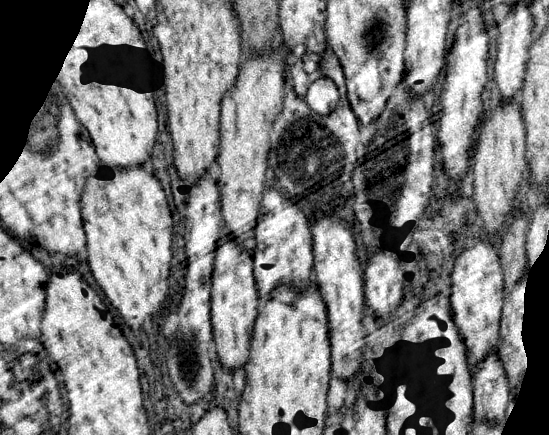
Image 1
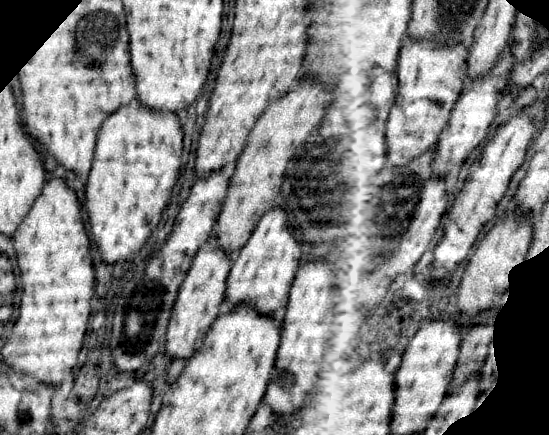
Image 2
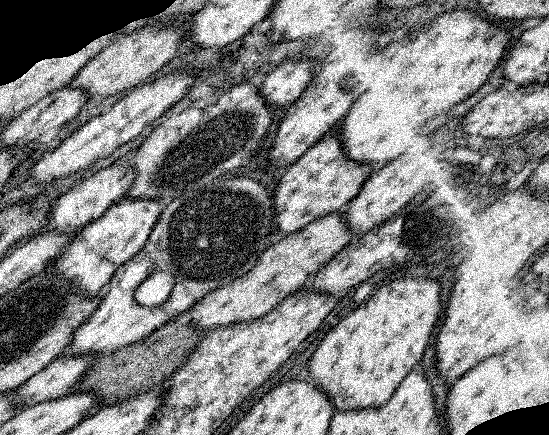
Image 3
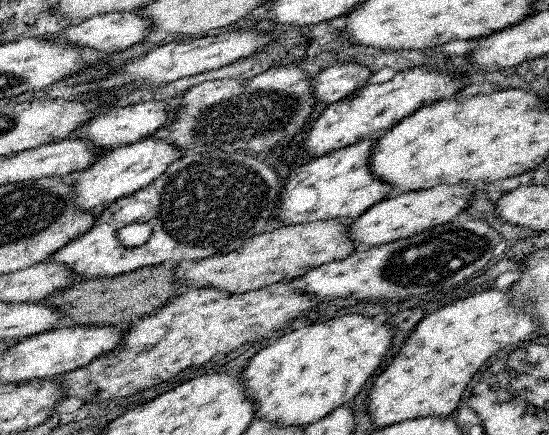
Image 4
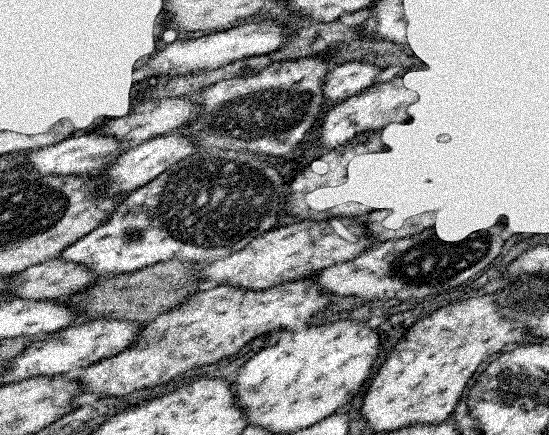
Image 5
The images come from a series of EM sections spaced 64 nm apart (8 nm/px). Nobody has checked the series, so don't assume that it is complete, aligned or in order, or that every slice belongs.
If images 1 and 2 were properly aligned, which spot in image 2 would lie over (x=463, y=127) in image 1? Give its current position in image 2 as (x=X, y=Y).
(x=483, y=200)

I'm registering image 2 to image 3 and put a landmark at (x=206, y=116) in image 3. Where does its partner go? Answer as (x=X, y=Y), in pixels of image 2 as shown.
(x=392, y=271)

